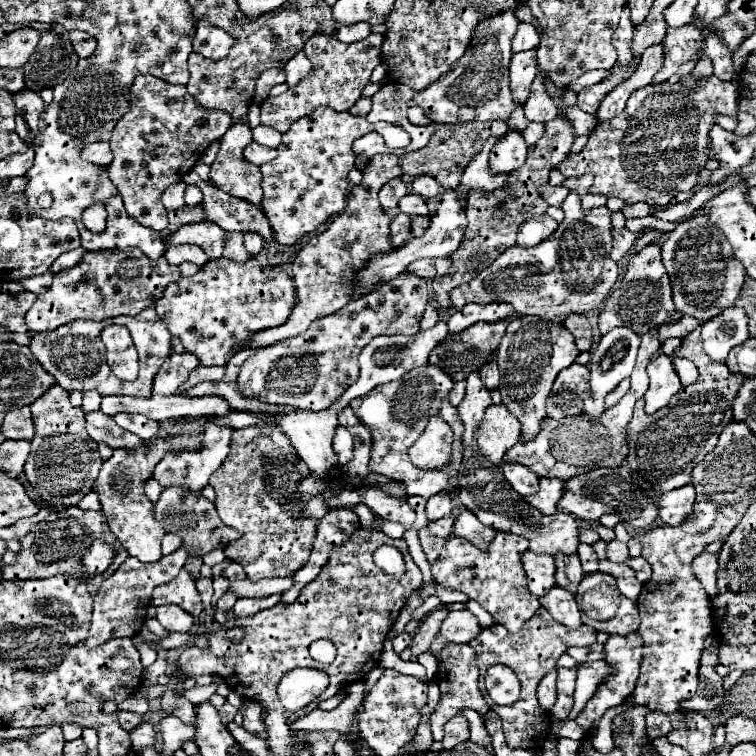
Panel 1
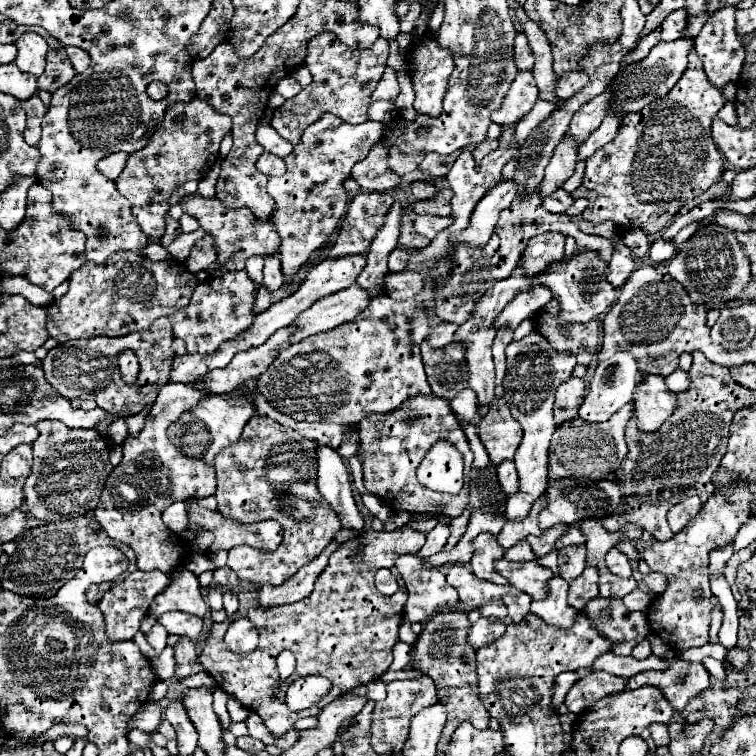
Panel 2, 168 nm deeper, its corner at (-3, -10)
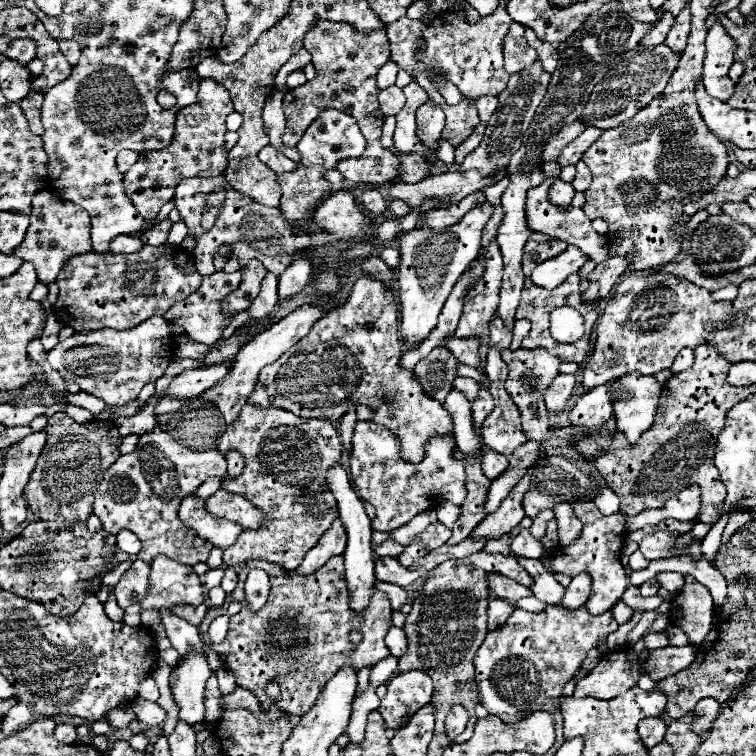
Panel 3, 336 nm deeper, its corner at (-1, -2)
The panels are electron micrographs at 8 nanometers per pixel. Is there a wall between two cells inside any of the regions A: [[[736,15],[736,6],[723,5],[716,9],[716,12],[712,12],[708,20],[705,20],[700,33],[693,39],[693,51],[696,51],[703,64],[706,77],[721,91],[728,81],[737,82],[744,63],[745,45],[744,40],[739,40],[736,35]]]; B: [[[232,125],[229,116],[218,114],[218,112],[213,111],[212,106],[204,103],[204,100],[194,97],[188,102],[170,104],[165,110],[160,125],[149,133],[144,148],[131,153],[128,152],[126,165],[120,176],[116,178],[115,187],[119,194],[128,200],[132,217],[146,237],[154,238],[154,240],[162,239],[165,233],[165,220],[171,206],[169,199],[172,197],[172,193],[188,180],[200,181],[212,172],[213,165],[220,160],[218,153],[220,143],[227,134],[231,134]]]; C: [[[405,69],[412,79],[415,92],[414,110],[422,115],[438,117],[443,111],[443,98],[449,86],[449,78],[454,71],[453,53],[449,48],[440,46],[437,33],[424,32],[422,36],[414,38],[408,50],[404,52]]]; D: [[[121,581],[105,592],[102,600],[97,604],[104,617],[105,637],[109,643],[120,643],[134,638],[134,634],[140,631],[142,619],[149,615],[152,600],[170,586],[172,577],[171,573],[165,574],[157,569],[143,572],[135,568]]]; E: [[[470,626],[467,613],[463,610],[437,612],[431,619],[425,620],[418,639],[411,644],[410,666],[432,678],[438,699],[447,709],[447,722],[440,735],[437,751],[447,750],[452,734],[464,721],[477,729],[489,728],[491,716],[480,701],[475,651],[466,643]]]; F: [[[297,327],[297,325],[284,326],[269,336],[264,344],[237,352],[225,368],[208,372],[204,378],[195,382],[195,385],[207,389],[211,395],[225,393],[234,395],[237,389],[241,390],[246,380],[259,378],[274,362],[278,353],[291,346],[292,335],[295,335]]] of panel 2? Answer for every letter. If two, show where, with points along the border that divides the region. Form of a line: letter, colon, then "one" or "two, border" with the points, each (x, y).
A: one
B: one
C: one
D: one
E: one
F: one

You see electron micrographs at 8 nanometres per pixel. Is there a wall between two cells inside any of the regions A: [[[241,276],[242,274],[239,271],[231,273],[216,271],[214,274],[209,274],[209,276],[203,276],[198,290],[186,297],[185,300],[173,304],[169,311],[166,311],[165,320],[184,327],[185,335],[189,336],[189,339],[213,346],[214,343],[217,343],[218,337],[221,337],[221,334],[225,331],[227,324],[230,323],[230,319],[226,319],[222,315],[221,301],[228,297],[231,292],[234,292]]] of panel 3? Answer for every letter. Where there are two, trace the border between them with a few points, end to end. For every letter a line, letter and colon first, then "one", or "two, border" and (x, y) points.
A: one

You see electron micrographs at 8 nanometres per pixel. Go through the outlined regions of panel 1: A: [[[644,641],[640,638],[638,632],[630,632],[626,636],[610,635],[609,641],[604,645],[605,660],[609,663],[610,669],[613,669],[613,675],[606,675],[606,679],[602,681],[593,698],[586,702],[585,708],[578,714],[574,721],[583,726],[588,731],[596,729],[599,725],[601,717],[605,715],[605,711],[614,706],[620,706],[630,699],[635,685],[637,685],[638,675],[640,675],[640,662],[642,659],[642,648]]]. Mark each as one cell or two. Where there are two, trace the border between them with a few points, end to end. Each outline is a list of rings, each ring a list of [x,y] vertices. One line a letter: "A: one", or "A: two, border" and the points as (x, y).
A: one

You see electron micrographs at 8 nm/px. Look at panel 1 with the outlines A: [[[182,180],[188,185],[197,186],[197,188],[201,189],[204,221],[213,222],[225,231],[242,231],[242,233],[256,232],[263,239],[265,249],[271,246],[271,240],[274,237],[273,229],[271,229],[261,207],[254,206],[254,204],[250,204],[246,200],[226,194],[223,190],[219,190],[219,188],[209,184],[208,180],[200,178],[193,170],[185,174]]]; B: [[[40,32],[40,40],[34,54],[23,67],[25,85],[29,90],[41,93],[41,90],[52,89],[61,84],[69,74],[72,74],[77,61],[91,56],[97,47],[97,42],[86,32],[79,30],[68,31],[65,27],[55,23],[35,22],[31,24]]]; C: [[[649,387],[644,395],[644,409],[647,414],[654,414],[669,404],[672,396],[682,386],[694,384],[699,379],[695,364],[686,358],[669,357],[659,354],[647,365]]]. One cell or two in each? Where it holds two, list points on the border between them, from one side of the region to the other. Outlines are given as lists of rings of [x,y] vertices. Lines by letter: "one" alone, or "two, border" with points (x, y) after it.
A: one
B: two, border (69, 31), (68, 39), (72, 49), (79, 58)
C: two, border (672, 357), (672, 367), (682, 385)

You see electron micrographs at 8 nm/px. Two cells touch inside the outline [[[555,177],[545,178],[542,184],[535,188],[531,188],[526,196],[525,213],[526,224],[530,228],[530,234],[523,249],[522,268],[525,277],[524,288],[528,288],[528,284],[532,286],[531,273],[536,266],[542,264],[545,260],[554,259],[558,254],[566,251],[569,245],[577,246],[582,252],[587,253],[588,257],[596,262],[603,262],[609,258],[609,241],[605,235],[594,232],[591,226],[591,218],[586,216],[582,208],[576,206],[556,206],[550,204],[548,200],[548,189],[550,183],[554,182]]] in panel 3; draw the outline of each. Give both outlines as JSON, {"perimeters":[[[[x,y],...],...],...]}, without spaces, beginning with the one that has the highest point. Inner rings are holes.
{"perimeters":[[[[555,177],[545,178],[542,184],[535,188],[531,188],[526,196],[525,213],[526,224],[530,231],[534,231],[541,235],[557,239],[568,243],[569,245],[577,246],[582,252],[587,253],[588,257],[596,262],[603,262],[609,258],[609,241],[605,235],[600,235],[594,232],[591,226],[591,218],[586,216],[582,208],[576,206],[556,206],[550,204],[548,200],[548,189],[550,183],[554,182]]],[[[532,231],[523,249],[522,268],[525,277],[524,288],[528,284],[532,286],[531,273],[536,266],[542,264],[545,260],[554,259],[558,254],[566,251],[568,243],[557,239],[541,235]]]]}

